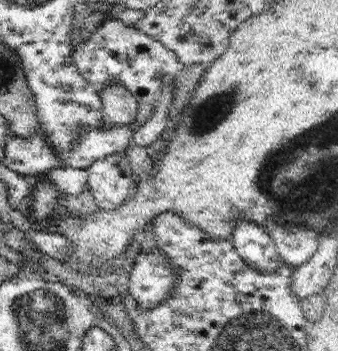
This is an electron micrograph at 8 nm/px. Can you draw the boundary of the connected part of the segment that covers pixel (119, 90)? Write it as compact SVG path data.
M111 83L107 87L98 87L102 103L103 127L125 127L137 120L139 102L124 85Z

